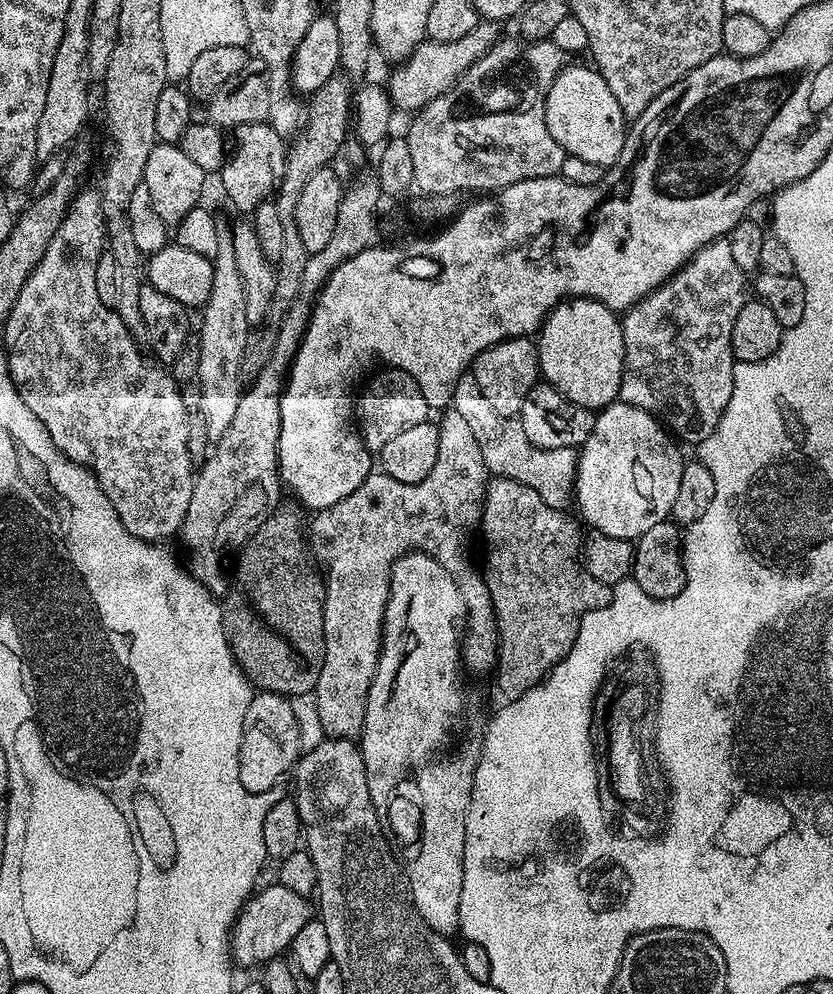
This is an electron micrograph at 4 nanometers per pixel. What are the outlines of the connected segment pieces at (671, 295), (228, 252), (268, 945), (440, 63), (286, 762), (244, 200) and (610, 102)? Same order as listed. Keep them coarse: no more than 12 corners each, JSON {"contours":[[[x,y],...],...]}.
{"contours":[[[702,246],[623,313],[619,399],[710,438],[749,277]],[[218,227],[198,324],[200,413],[226,434],[250,325],[232,234]],[[278,882],[248,897],[231,959],[263,966],[314,918],[309,897]],[[481,19],[462,38],[425,39],[386,80],[393,109],[415,114],[453,91],[501,39]],[[257,691],[241,734],[243,781],[268,788],[302,755],[291,699]],[[243,124],[218,171],[255,213],[280,187],[288,148],[271,124]],[[569,63],[544,107],[567,155],[607,169],[629,125],[595,67]]]}

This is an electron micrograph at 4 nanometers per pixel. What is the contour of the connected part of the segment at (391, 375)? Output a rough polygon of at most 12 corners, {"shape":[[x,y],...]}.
{"shape":[[386,368],[358,400],[361,445],[378,454],[429,421],[421,387]]}

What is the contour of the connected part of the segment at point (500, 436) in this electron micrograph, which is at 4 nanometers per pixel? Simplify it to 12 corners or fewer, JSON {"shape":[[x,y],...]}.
{"shape":[[471,374],[450,404],[470,425],[492,476],[538,490],[563,509],[577,449],[534,446],[500,416]]}

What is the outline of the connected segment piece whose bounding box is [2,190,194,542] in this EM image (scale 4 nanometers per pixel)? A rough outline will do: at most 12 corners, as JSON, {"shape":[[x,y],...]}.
{"shape":[[77,191],[10,310],[22,402],[122,526],[175,537],[188,411],[98,298]]}

